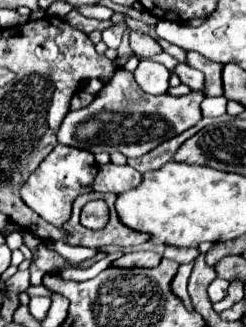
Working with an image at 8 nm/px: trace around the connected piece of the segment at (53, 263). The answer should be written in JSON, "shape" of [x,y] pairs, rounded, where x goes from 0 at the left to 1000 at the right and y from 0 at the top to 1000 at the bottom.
{"shape":[[[171,743],[146,755],[146,798],[138,804],[179,835],[228,835],[228,829],[260,823],[260,798],[236,786],[236,774],[220,774],[211,761],[195,761]]]}

